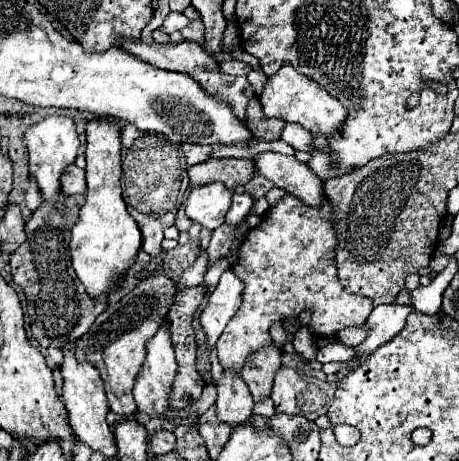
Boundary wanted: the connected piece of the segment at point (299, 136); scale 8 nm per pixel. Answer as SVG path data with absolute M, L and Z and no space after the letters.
M286 123L286 127L282 129L282 141L290 143L296 151L314 151L312 135L296 123Z

